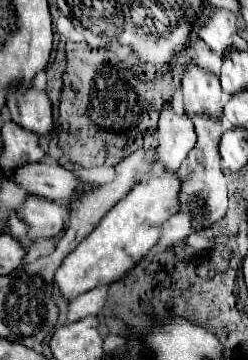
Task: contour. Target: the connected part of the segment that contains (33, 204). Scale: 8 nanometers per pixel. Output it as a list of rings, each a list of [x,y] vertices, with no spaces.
[[[27,196],[19,218],[29,224],[29,236],[57,236],[65,228],[65,216],[69,208],[41,196]]]

